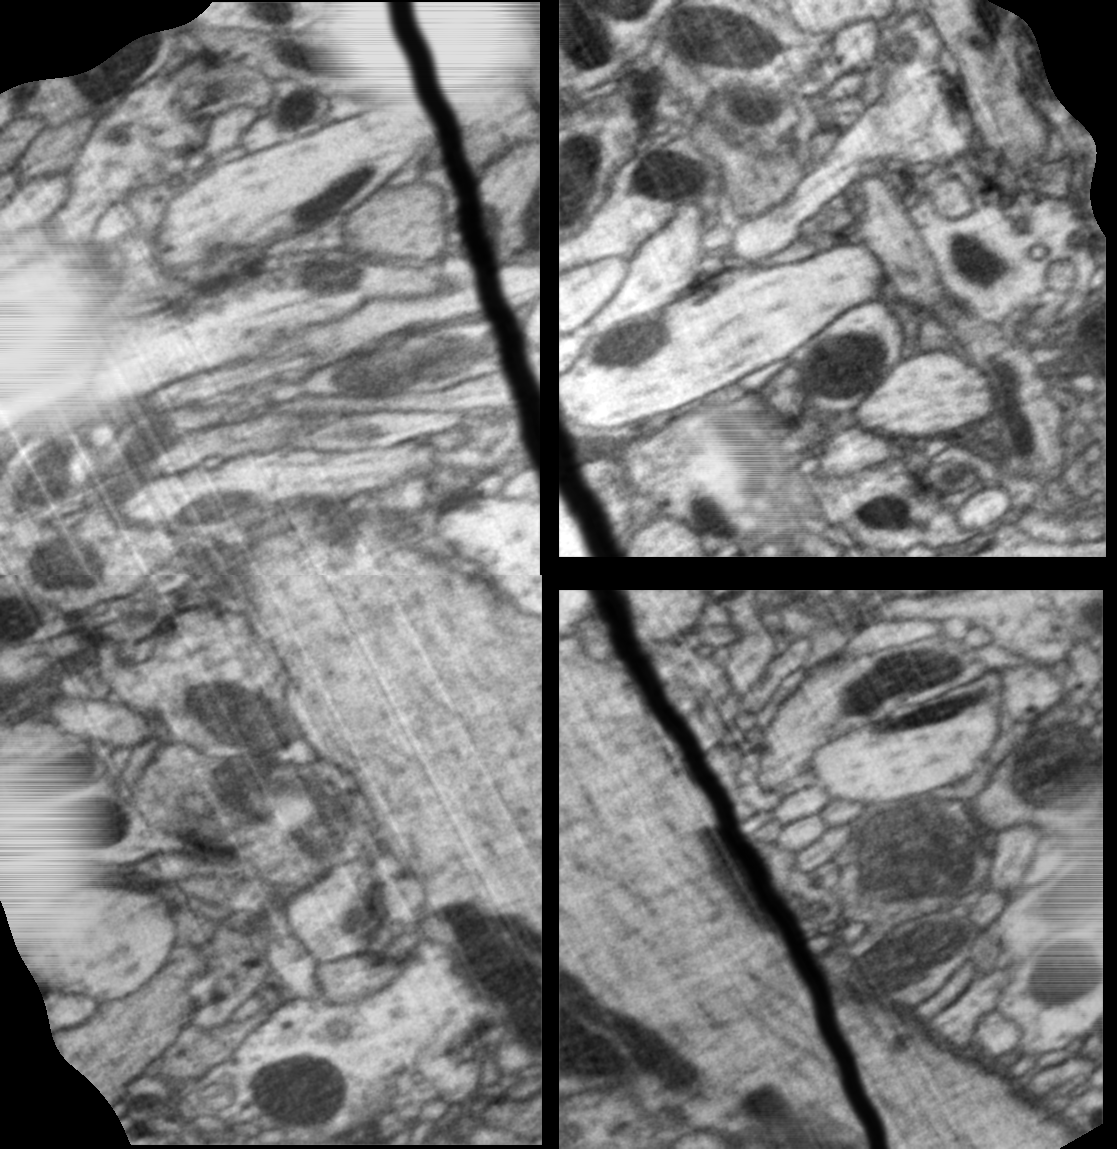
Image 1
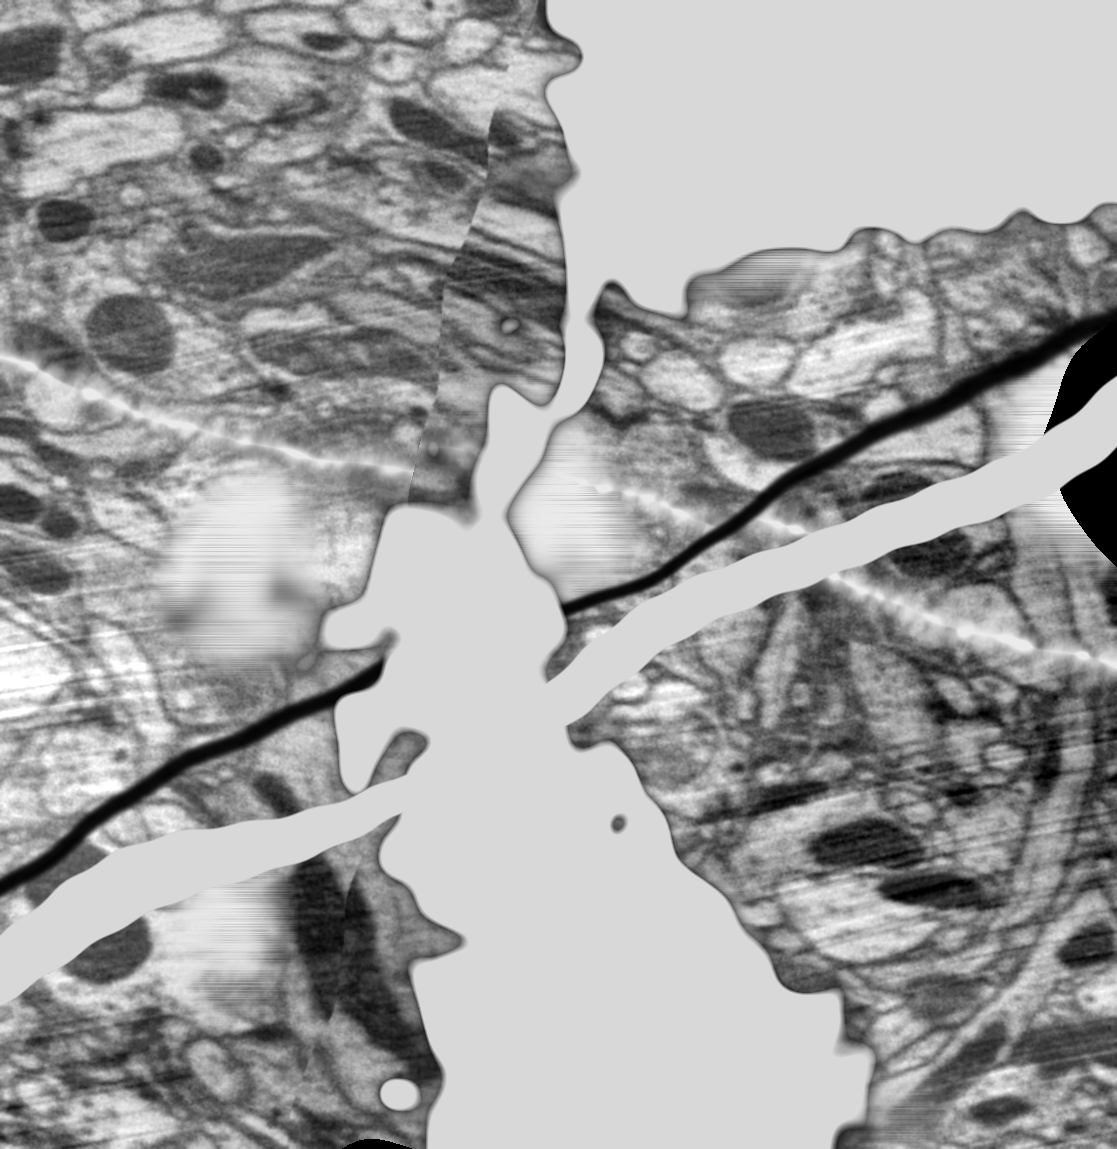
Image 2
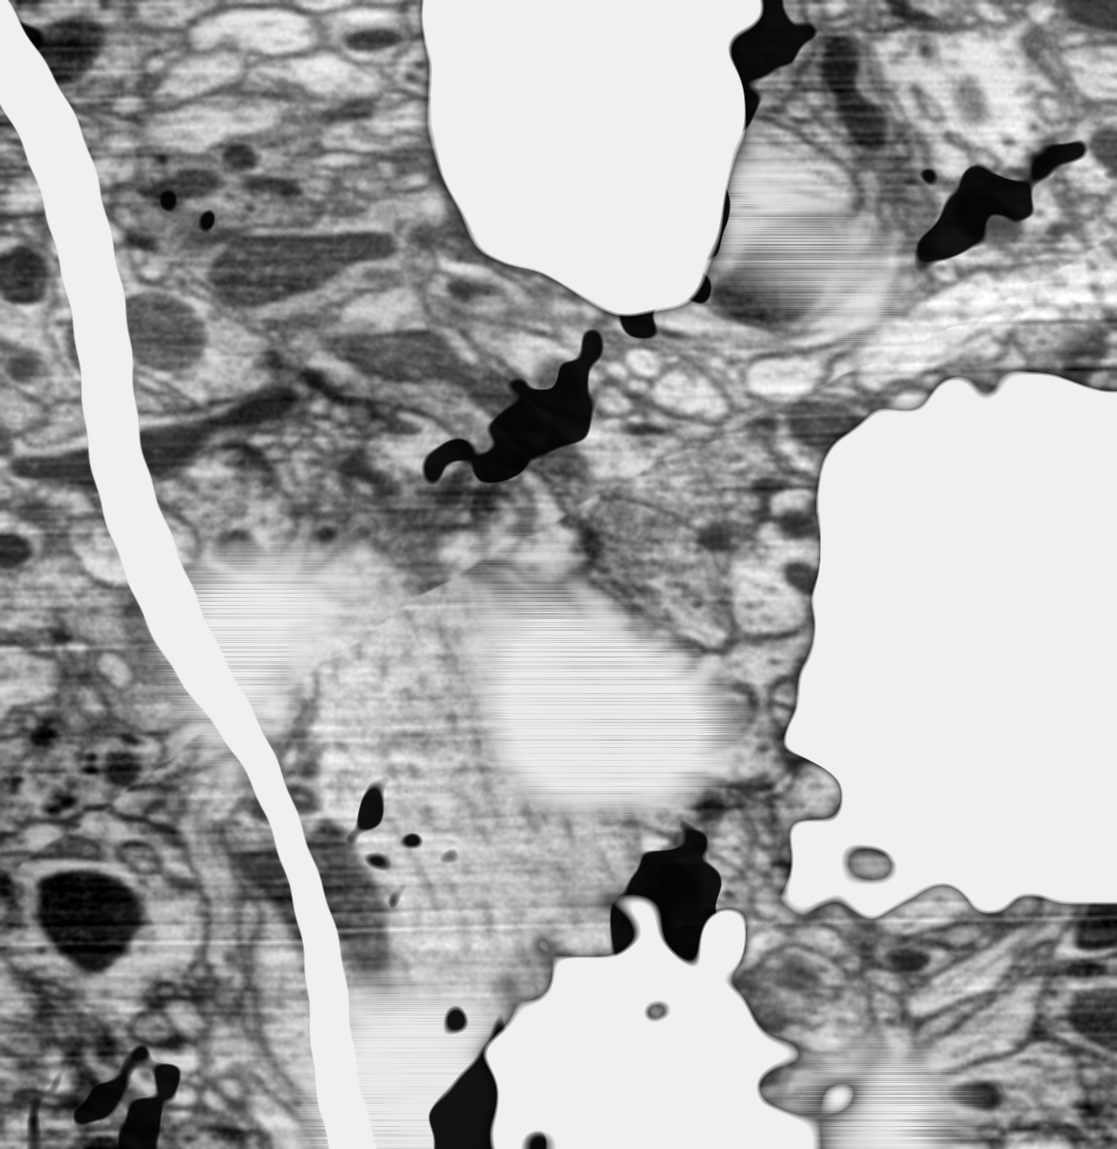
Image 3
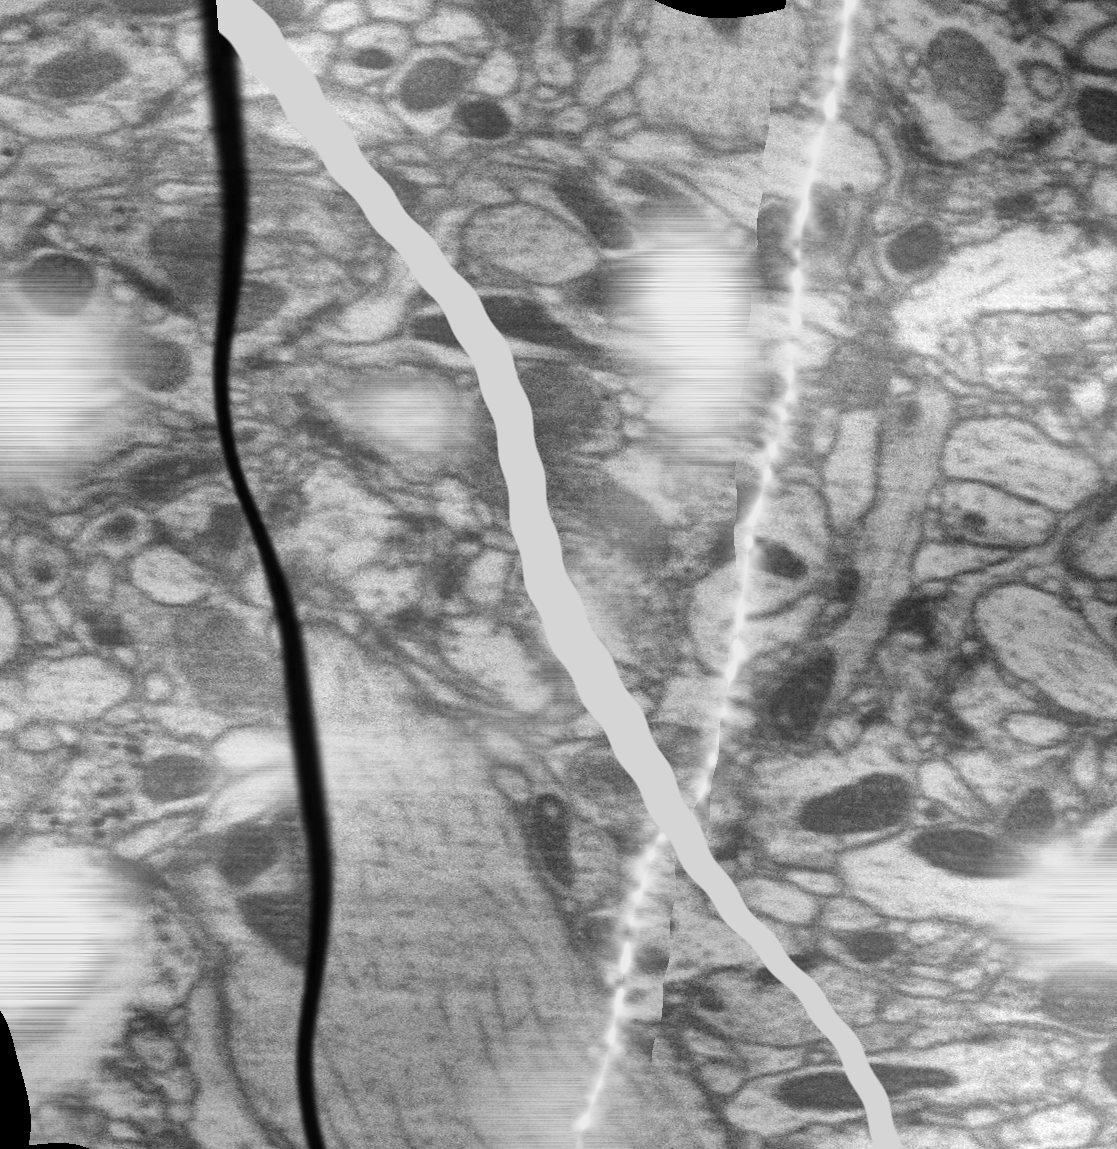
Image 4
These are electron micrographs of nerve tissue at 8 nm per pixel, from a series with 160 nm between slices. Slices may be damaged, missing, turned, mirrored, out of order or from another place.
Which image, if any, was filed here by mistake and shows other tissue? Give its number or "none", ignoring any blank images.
none

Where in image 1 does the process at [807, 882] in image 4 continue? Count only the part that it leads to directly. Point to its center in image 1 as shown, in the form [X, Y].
[808, 802]

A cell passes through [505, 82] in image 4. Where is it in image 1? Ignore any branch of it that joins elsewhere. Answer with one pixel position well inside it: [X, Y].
[226, 130]

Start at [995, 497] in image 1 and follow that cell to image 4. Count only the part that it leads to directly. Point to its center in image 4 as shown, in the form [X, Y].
[1030, 728]

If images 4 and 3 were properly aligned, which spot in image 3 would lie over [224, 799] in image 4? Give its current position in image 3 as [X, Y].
[224, 761]

